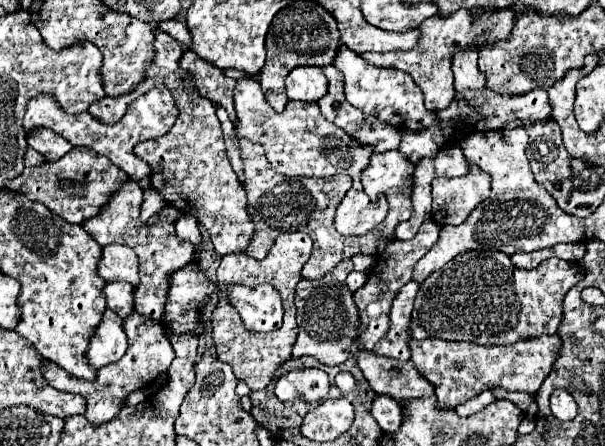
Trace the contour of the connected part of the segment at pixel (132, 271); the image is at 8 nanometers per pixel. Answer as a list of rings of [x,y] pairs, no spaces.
[[[118,244],[102,246],[98,274],[104,280],[126,280],[132,286],[136,286],[138,284],[138,256],[128,246],[118,246]]]

